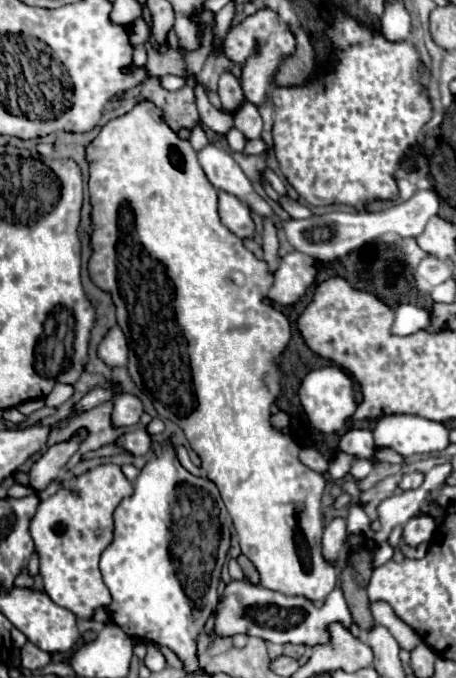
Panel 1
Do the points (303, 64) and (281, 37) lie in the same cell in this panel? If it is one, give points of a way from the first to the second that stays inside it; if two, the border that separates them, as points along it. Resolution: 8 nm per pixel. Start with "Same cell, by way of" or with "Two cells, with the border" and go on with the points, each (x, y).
Two cells, with the border (275, 85), (275, 77), (279, 69), (296, 51), (296, 37), (295, 32), (291, 29), (291, 25)

